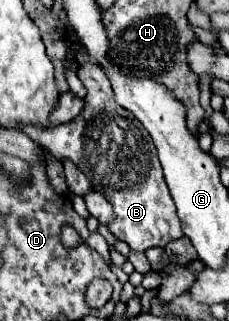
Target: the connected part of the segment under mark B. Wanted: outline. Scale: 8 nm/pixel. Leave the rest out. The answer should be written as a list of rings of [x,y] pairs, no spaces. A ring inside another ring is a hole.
[[[98,64],[80,66],[78,76],[88,90],[82,114],[56,128],[44,130],[38,126],[26,126],[24,132],[56,160],[70,160],[78,168],[86,166],[86,176],[92,182],[92,188],[96,188],[96,192],[100,190],[114,206],[116,220],[108,224],[108,228],[132,250],[144,252],[152,246],[166,246],[168,242],[182,238],[184,232],[180,218],[176,216],[174,200],[164,182],[152,138],[128,110],[116,104],[112,86]],[[102,142],[108,146],[106,156],[102,156]]]

